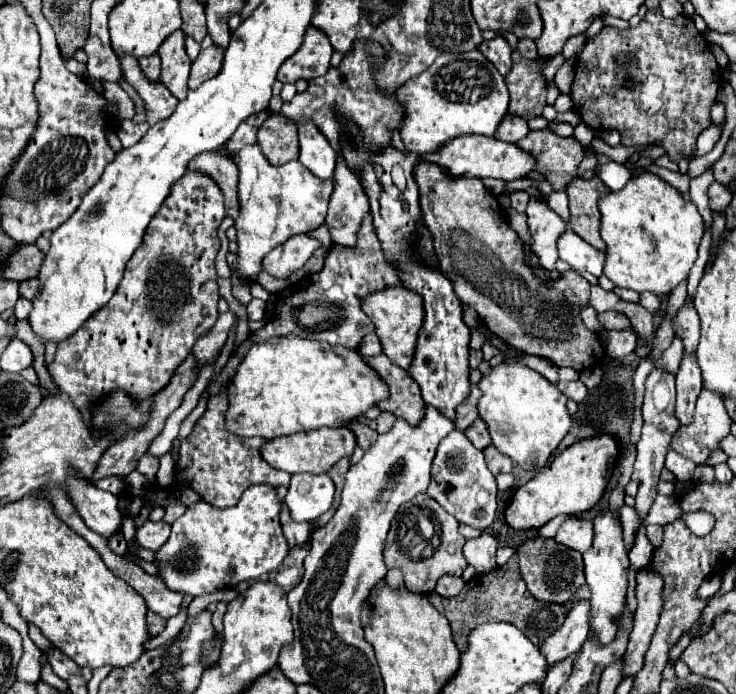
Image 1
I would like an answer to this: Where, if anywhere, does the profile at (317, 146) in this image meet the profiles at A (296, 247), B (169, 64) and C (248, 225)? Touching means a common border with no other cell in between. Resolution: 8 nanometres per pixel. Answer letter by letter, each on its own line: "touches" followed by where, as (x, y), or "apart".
A: apart
B: apart
C: touches (312, 172)

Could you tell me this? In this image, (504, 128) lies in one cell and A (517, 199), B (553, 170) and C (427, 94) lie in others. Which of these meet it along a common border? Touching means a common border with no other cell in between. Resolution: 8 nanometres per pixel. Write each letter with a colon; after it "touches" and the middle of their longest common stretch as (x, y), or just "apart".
A: apart
B: touches (523, 138)
C: touches (499, 123)

